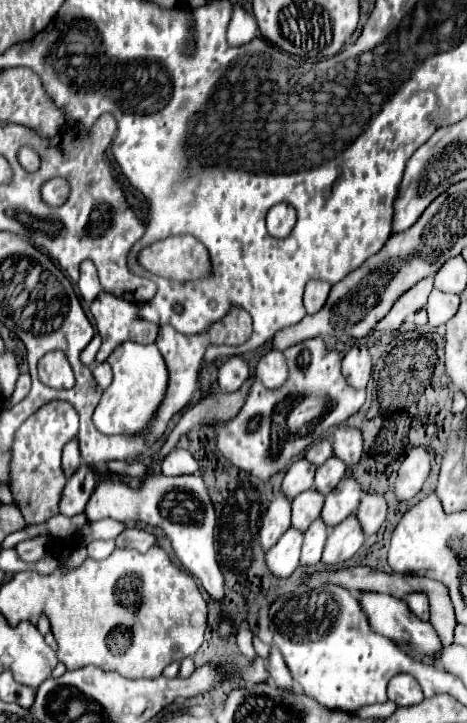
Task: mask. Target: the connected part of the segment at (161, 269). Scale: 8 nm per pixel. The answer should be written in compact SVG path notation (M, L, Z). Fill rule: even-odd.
M170 237L140 251L140 265L172 281L206 279L212 273L208 249L194 237Z

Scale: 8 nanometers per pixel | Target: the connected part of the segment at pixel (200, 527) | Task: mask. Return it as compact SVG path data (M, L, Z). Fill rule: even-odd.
M152 473L138 485L138 489L132 489L122 479L102 479L96 485L86 505L84 515L88 521L100 521L110 517L122 523L140 521L144 525L162 529L164 535L170 539L180 565L192 577L200 579L202 587L210 593L210 597L214 599L224 597L224 589L222 589L224 579L216 563L216 551L214 551L214 525L216 525L214 503L200 475L166 477L162 473Z

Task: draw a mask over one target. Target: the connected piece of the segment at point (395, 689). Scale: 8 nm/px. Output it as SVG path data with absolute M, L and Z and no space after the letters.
M398 673L388 683L388 699L394 701L398 707L410 707L424 699L420 685L408 673Z

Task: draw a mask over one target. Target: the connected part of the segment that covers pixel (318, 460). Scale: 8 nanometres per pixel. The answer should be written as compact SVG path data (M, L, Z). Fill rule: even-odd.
M320 439L306 451L306 459L312 461L314 465L322 465L332 453L334 453L332 451L332 443L328 439Z

